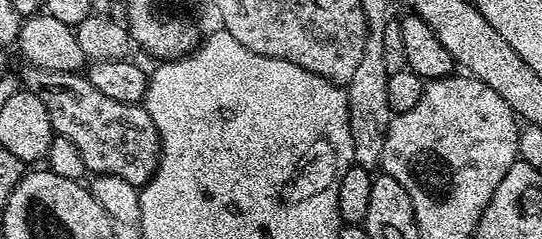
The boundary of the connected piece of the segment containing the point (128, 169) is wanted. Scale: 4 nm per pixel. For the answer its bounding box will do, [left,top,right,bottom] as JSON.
[24,68,162,188]

